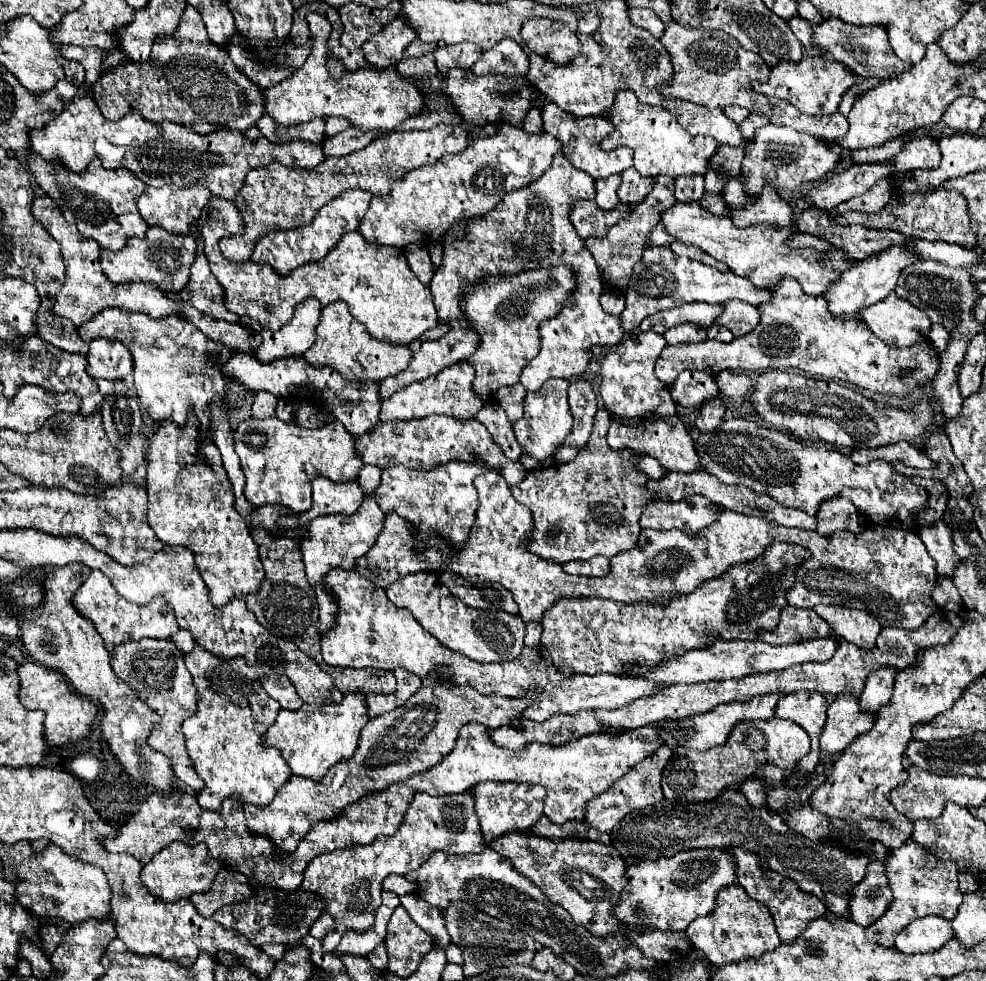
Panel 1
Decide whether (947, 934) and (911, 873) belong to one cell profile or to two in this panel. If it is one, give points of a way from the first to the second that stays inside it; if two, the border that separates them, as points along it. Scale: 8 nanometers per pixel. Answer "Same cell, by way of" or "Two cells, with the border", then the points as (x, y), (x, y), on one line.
Two cells, with the border (894, 946), (895, 937), (915, 919), (920, 919), (927, 915), (940, 915), (945, 919), (952, 920)

